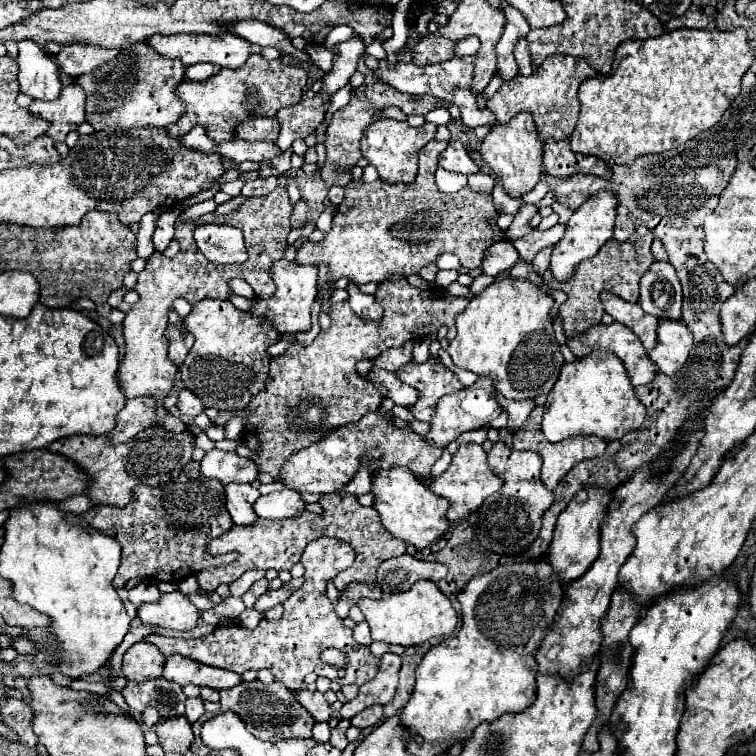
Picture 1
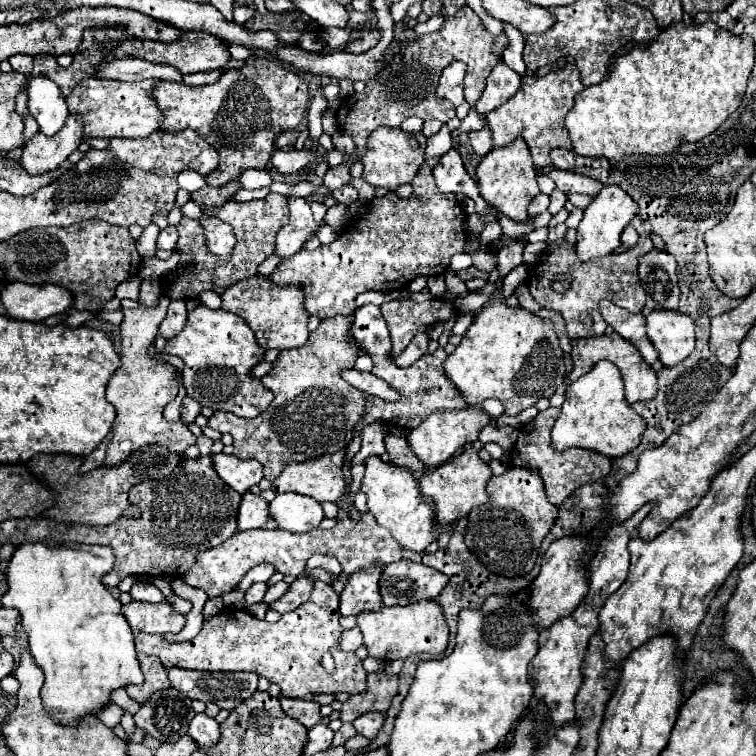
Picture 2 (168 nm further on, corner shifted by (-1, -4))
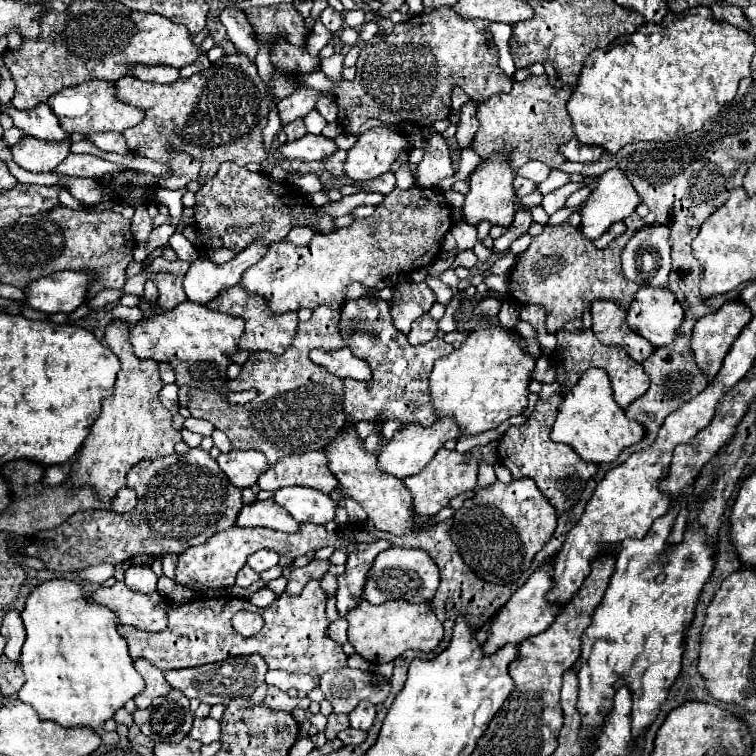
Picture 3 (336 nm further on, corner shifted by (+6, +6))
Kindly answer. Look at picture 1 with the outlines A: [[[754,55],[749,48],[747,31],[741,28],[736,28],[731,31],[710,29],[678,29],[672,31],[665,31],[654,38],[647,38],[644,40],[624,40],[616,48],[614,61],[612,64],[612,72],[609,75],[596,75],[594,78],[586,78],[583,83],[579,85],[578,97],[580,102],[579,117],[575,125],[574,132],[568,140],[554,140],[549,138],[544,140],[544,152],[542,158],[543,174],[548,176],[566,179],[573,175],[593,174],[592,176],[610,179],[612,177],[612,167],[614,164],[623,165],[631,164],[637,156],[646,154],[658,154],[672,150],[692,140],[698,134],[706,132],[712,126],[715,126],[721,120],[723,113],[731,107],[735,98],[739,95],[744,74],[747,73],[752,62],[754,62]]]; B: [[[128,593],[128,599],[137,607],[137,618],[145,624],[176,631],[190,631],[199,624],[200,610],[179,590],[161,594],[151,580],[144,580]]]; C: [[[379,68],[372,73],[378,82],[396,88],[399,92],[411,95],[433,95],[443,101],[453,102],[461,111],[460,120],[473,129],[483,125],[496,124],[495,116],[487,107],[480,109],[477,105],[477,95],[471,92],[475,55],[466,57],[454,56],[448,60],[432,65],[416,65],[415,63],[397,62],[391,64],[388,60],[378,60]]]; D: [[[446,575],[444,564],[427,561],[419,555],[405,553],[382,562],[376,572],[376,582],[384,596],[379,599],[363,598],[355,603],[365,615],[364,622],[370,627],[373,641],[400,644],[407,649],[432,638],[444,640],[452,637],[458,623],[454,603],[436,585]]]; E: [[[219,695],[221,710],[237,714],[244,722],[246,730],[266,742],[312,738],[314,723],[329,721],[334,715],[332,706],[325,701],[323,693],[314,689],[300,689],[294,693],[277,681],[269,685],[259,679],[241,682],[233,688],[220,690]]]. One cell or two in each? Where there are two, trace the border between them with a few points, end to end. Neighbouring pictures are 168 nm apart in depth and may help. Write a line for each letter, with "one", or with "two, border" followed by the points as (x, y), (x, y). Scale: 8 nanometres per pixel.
A: two, border (569, 139), (569, 147), (572, 151), (595, 155), (606, 161), (611, 167)
B: two, border (161, 594), (156, 600), (141, 603), (137, 607)
C: one
D: two, border (435, 582), (429, 579), (418, 579), (404, 591), (384, 595)
E: two, border (295, 693), (295, 698), (312, 717), (314, 722)

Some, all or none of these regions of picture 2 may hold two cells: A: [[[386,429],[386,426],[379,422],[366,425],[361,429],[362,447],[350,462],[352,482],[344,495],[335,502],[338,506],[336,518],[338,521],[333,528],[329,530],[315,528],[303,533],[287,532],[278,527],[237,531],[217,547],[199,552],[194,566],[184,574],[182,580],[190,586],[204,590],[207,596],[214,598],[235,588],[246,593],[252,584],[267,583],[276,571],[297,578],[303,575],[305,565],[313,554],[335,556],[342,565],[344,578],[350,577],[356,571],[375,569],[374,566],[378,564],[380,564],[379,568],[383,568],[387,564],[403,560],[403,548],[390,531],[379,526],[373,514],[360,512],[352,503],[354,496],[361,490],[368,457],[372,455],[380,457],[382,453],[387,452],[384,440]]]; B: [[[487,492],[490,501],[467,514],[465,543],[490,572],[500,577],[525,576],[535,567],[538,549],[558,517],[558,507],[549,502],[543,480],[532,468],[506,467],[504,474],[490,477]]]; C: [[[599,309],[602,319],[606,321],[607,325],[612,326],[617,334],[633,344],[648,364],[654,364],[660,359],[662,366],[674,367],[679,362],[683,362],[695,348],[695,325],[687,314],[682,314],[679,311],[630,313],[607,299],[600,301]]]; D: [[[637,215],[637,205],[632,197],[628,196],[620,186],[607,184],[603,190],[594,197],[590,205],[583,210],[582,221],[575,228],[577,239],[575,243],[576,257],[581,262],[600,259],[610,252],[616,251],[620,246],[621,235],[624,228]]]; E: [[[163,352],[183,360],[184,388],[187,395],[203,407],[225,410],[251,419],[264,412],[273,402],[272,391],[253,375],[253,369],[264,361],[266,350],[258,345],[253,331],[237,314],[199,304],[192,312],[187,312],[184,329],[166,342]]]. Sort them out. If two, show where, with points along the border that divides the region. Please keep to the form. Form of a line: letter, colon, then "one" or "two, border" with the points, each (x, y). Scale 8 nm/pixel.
A: two, border (277, 570), (269, 563), (259, 563), (239, 580), (237, 587)
B: one
C: two, border (646, 314), (646, 335), (656, 349), (659, 358)
D: one
E: one

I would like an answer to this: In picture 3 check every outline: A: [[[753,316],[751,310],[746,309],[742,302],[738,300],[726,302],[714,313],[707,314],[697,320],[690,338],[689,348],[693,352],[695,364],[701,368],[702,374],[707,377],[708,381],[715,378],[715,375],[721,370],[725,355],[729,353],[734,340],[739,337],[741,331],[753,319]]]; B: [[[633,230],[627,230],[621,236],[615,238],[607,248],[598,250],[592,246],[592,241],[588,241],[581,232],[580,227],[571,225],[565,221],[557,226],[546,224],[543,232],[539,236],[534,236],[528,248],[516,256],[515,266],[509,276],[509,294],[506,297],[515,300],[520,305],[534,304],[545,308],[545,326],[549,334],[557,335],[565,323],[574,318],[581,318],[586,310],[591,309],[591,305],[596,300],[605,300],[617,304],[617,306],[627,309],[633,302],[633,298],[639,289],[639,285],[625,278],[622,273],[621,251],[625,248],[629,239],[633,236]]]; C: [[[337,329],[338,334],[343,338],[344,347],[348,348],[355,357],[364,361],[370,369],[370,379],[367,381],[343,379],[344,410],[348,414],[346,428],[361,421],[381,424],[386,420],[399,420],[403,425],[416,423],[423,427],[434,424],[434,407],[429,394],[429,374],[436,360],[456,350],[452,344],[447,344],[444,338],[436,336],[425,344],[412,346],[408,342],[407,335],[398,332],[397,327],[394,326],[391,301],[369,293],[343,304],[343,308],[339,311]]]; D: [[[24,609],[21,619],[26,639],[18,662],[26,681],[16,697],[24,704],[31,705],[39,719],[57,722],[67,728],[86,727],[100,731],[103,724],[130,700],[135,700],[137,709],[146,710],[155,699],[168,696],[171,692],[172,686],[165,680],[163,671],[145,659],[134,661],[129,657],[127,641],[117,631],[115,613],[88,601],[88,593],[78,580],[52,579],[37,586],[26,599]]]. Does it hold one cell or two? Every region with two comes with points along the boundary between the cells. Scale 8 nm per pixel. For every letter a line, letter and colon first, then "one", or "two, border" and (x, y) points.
A: one
B: one
C: one
D: two, border (134, 661), (134, 669), (144, 682), (143, 691), (134, 699)

